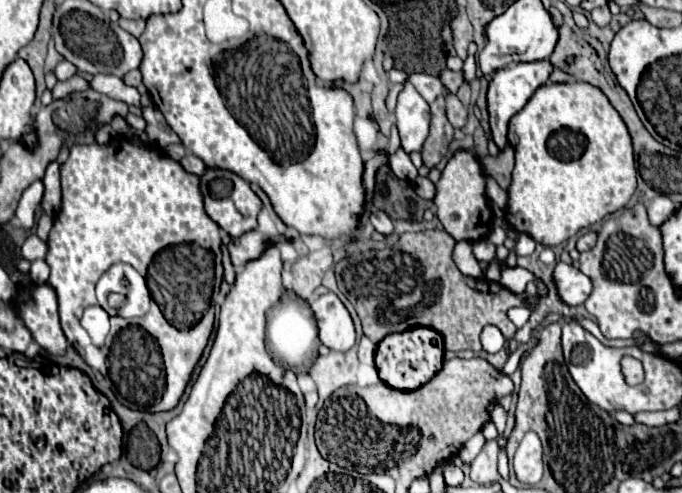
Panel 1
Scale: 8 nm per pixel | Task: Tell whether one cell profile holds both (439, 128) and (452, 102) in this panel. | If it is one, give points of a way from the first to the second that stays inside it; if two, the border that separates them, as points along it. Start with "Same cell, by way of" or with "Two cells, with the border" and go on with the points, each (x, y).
Two cells, with the border (445, 95), (446, 115), (448, 121), (452, 124), (452, 127), (455, 127), (455, 130), (457, 132)

